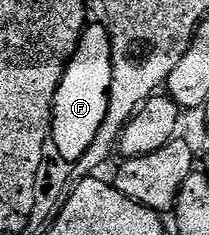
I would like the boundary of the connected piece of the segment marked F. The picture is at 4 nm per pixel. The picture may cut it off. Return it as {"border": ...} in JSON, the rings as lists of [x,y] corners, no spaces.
{"border":[[[90,22],[81,33],[76,50],[65,65],[63,79],[57,85],[53,100],[51,145],[56,149],[56,156],[70,162],[78,161],[91,147],[106,118],[111,85],[111,45],[108,26],[99,23]]]}

